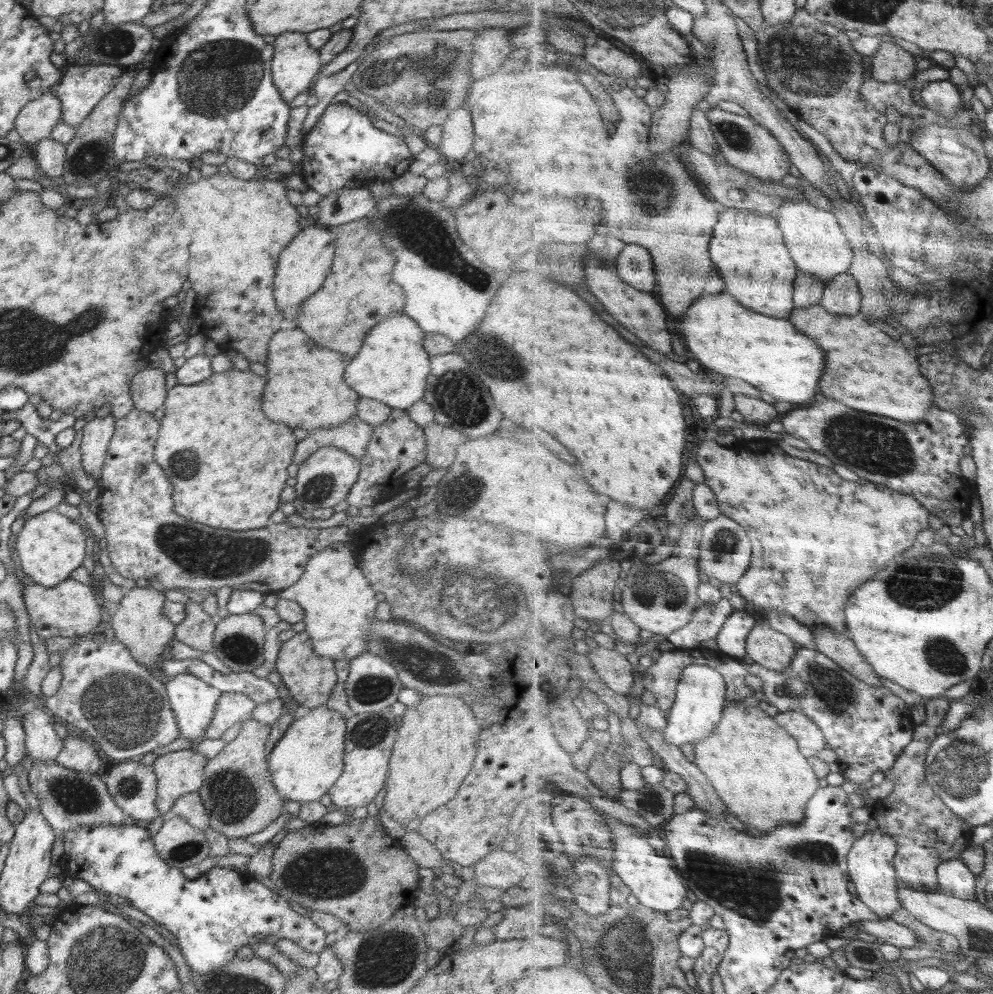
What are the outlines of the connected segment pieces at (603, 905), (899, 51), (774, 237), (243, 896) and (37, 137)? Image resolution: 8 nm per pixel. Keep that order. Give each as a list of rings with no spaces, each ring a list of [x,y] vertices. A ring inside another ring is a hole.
[[[594,855],[580,858],[575,867],[581,879],[573,886],[568,902],[579,905],[594,916],[607,913],[613,906],[610,900],[611,870]]]
[[[890,41],[872,56],[872,76],[882,82],[908,82],[916,74],[916,55]]]
[[[724,207],[715,232],[716,238],[711,244],[712,256],[720,274],[724,274],[724,280],[728,282],[727,291],[752,310],[760,310],[762,314],[776,318],[790,318],[797,307],[795,284],[799,280],[799,266],[792,260],[778,220],[758,211]]]
[[[90,825],[64,832],[64,853],[59,866],[65,877],[80,878],[95,889],[118,895],[163,926],[176,940],[192,972],[206,976],[236,957],[236,949],[256,940],[256,934],[288,939],[308,952],[321,953],[326,947],[326,935],[320,926],[313,924],[308,915],[300,915],[290,904],[274,894],[264,884],[249,875],[214,865],[194,880],[188,880],[181,869],[170,866],[155,849],[150,832],[137,825]]]
[[[53,91],[27,102],[18,113],[15,129],[29,147],[49,138],[56,123],[61,120],[61,102]]]

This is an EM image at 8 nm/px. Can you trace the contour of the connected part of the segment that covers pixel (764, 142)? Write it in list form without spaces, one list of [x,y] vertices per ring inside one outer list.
[[[719,107],[712,108],[707,115],[720,144],[721,153],[729,165],[774,182],[780,182],[789,177],[789,174],[797,173],[792,156],[784,149],[780,140],[768,127],[758,123],[753,117],[734,114]]]

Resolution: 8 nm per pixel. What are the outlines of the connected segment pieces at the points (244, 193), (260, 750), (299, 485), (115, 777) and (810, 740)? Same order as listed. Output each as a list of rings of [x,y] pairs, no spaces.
[[[214,174],[209,178],[200,178],[198,182],[192,182],[188,180],[188,184],[177,184],[175,186],[175,191],[172,194],[169,194],[170,199],[174,201],[176,205],[176,211],[182,216],[182,222],[184,226],[190,226],[194,228],[192,230],[192,242],[190,242],[190,254],[192,254],[192,262],[190,262],[190,274],[188,274],[188,280],[192,282],[192,290],[196,292],[196,304],[195,311],[198,317],[202,319],[203,328],[201,333],[207,339],[213,340],[217,343],[222,349],[232,349],[244,354],[247,360],[251,362],[259,362],[260,364],[265,364],[268,354],[268,343],[271,339],[271,336],[280,329],[282,322],[284,322],[283,314],[279,309],[279,306],[276,304],[274,298],[274,278],[276,276],[276,266],[279,259],[279,254],[282,249],[296,236],[296,233],[299,233],[300,223],[300,214],[297,212],[297,208],[292,206],[287,198],[287,187],[285,182],[280,182],[278,178],[269,179],[262,178],[251,179],[251,180],[241,180],[240,178],[235,178],[228,174]]]
[[[244,720],[236,738],[211,760],[208,759],[202,786],[197,790],[216,834],[243,838],[264,830],[285,811],[283,797],[271,781],[266,741],[271,727],[257,720]]]
[[[323,446],[313,452],[302,464],[296,476],[296,504],[304,510],[314,511],[316,508],[332,508],[346,500],[352,485],[360,472],[359,460],[344,450],[333,446]]]
[[[124,761],[104,777],[108,792],[125,814],[149,823],[160,815],[156,808],[157,776],[151,768],[138,761]]]
[[[797,710],[780,711],[775,719],[799,739],[800,749],[809,759],[830,748],[825,732],[807,714]]]

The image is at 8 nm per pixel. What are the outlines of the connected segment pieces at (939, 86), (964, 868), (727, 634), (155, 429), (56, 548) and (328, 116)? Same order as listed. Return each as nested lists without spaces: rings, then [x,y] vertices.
[[[950,79],[927,84],[922,90],[922,100],[932,110],[948,115],[958,114],[967,105],[963,100],[962,90]]]
[[[956,857],[939,866],[939,881],[948,894],[962,899],[976,899],[977,879],[964,857]]]
[[[745,609],[735,611],[717,639],[719,649],[733,657],[743,658],[748,654],[748,640],[757,625],[756,618]]]
[[[134,407],[131,413],[120,420],[115,421],[115,431],[110,439],[108,450],[105,454],[103,469],[101,472],[101,487],[98,486],[96,491],[99,491],[99,511],[97,516],[104,526],[105,538],[106,538],[106,550],[108,550],[108,556],[112,562],[112,571],[118,572],[124,576],[124,578],[132,578],[133,580],[138,578],[154,578],[158,579],[158,582],[162,584],[164,590],[176,590],[178,588],[186,588],[195,590],[196,592],[202,592],[211,590],[216,592],[218,588],[222,586],[230,586],[232,590],[251,590],[254,592],[261,592],[266,595],[268,593],[278,593],[285,588],[292,586],[301,576],[306,565],[311,559],[313,554],[316,554],[319,550],[332,546],[336,543],[352,543],[354,540],[354,534],[357,531],[352,527],[347,527],[345,524],[338,525],[335,527],[318,529],[318,528],[306,528],[303,526],[288,526],[285,522],[283,523],[270,523],[268,526],[256,530],[220,530],[220,528],[210,528],[210,526],[204,526],[204,524],[194,524],[187,518],[180,516],[175,513],[174,501],[172,496],[173,488],[170,484],[170,479],[166,476],[163,468],[155,461],[155,446],[159,435],[159,422],[156,421],[153,414],[146,414],[142,410],[136,410]]]
[[[47,510],[26,519],[17,534],[15,551],[20,559],[20,568],[34,583],[45,587],[56,586],[70,579],[70,574],[80,571],[85,556],[86,535],[82,527],[57,510]]]
[[[330,103],[306,134],[300,176],[310,189],[328,196],[349,181],[362,183],[392,181],[409,170],[415,158],[400,135],[379,130],[371,119],[351,105]]]

